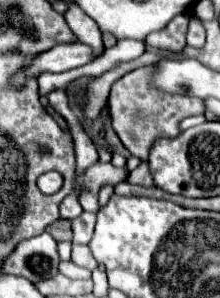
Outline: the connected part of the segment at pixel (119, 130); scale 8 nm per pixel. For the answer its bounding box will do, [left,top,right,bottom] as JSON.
[109,67,203,159]

